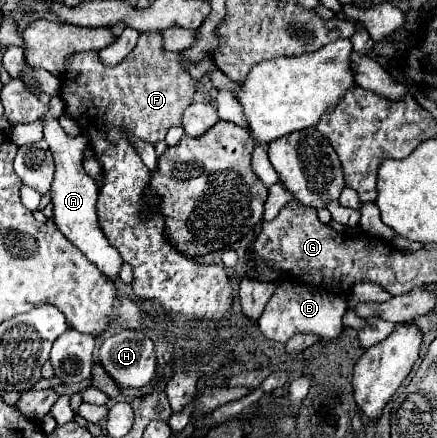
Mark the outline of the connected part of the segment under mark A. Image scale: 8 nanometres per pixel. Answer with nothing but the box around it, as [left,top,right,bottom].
[43,116,121,280]

